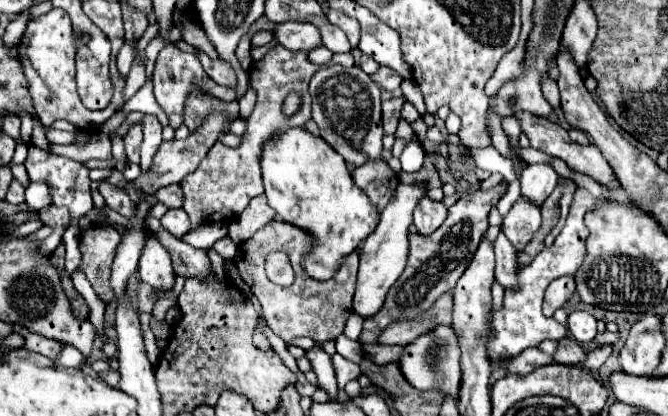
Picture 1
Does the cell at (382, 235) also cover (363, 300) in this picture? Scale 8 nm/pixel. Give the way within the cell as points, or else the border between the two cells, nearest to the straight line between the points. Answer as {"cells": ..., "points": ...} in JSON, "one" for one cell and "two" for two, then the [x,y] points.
{"cells":"one","points":[[372,250]]}

